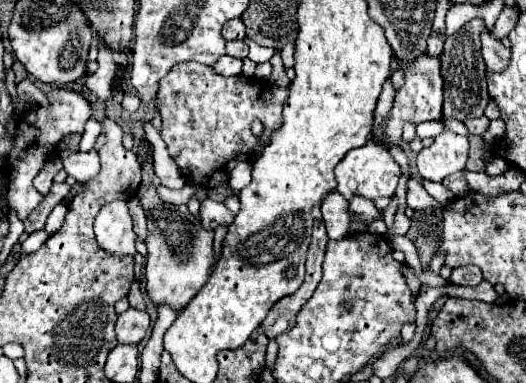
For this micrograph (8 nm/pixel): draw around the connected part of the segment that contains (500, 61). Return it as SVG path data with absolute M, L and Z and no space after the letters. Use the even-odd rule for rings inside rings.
M488 31L480 33L480 43L482 43L482 57L486 61L488 71L490 73L504 71L504 67L508 67L510 61L510 49L502 41L492 39Z

